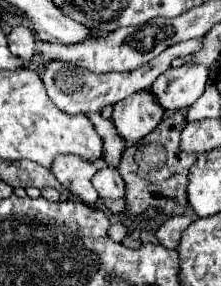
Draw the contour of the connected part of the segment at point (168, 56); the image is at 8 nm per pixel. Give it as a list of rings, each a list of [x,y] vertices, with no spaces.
[[[191,38],[191,40],[185,40],[185,42],[179,42],[179,44],[173,44],[171,48],[163,50],[157,58],[153,58],[151,62],[143,64],[141,68],[137,70],[131,70],[131,72],[123,72],[123,74],[91,74],[89,70],[83,70],[79,66],[67,66],[63,62],[49,62],[43,70],[43,82],[45,82],[45,90],[47,90],[47,96],[53,100],[53,104],[67,112],[67,114],[87,114],[87,112],[101,112],[107,104],[117,104],[119,100],[127,98],[129,94],[137,92],[137,90],[143,90],[143,88],[151,88],[151,84],[155,82],[155,78],[159,74],[163,74],[171,62],[179,56],[191,56],[195,52],[199,52],[203,48],[203,38]]]

